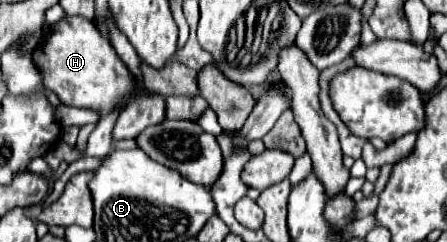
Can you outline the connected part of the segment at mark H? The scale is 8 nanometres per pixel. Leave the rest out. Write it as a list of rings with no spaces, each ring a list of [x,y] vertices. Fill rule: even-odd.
[[[63,16],[53,24],[43,44],[33,52],[33,62],[37,62],[41,70],[45,88],[55,92],[63,104],[99,110],[103,116],[135,88],[131,72],[115,54],[113,46],[99,34],[97,26],[83,16]]]

